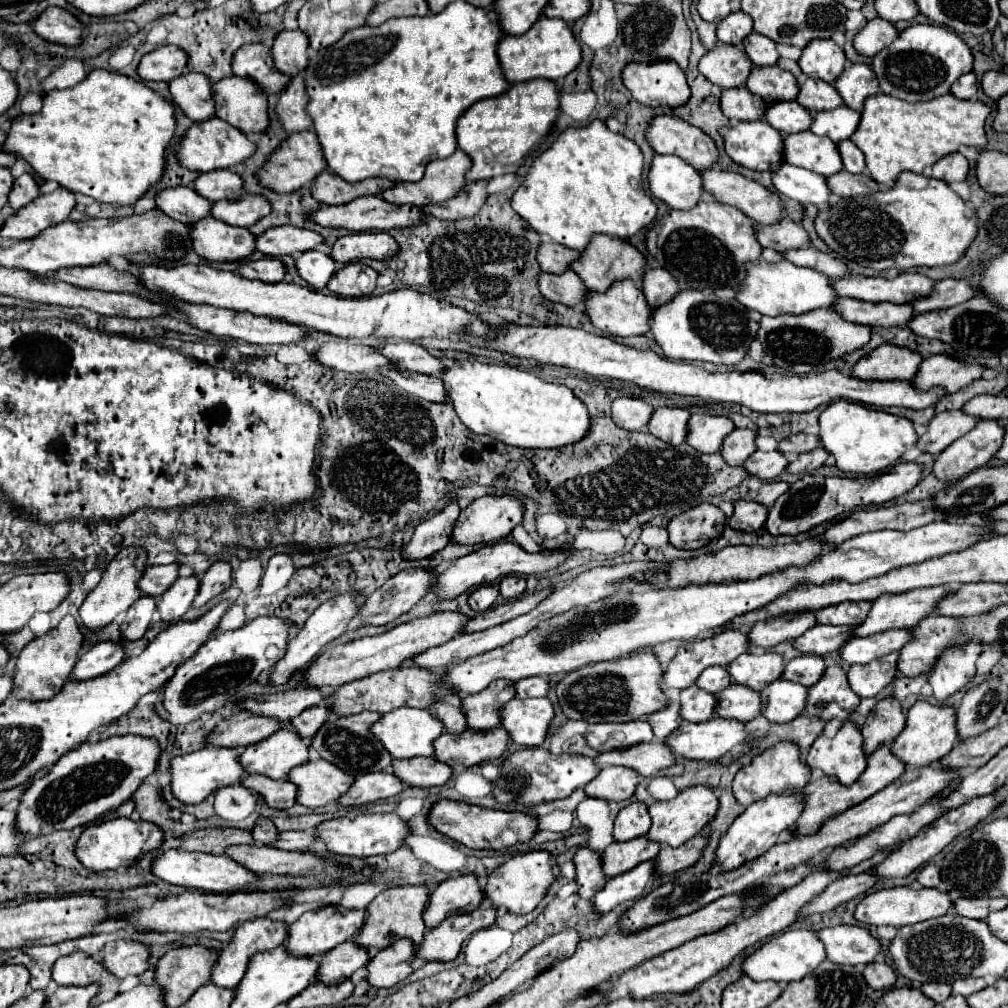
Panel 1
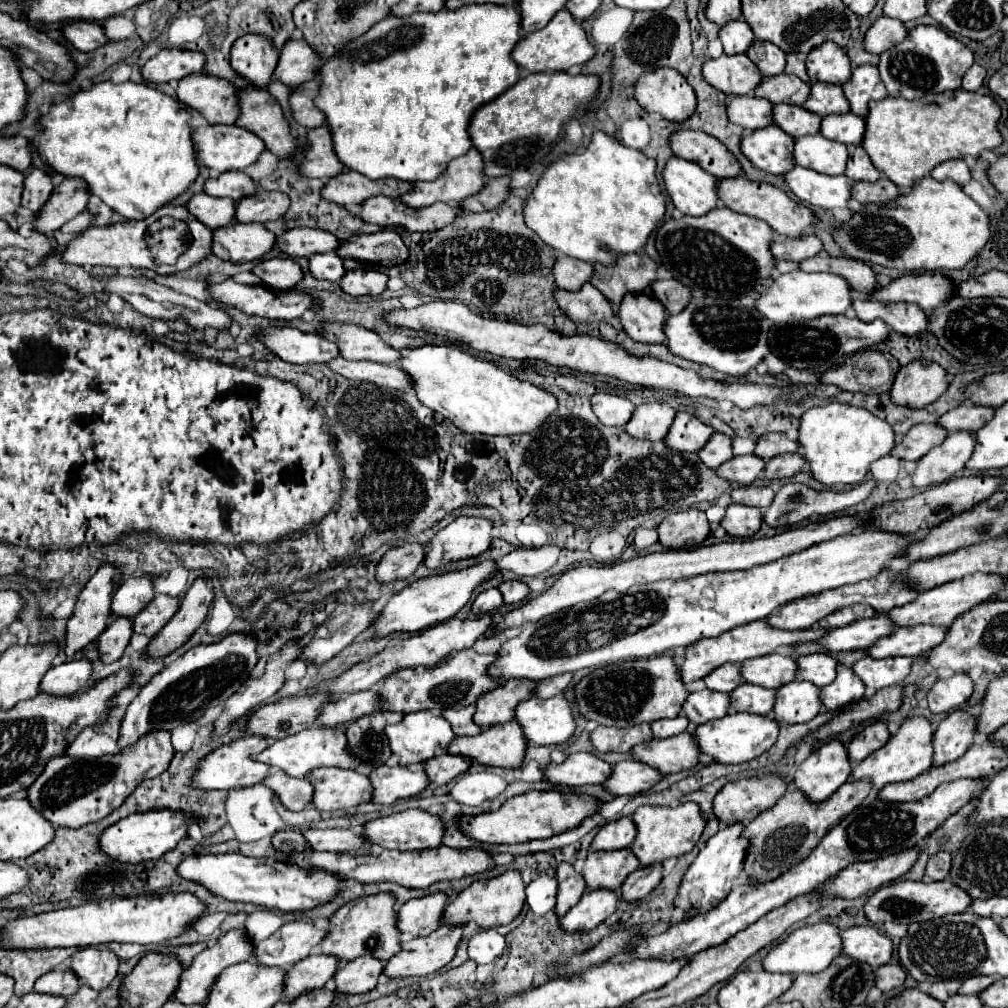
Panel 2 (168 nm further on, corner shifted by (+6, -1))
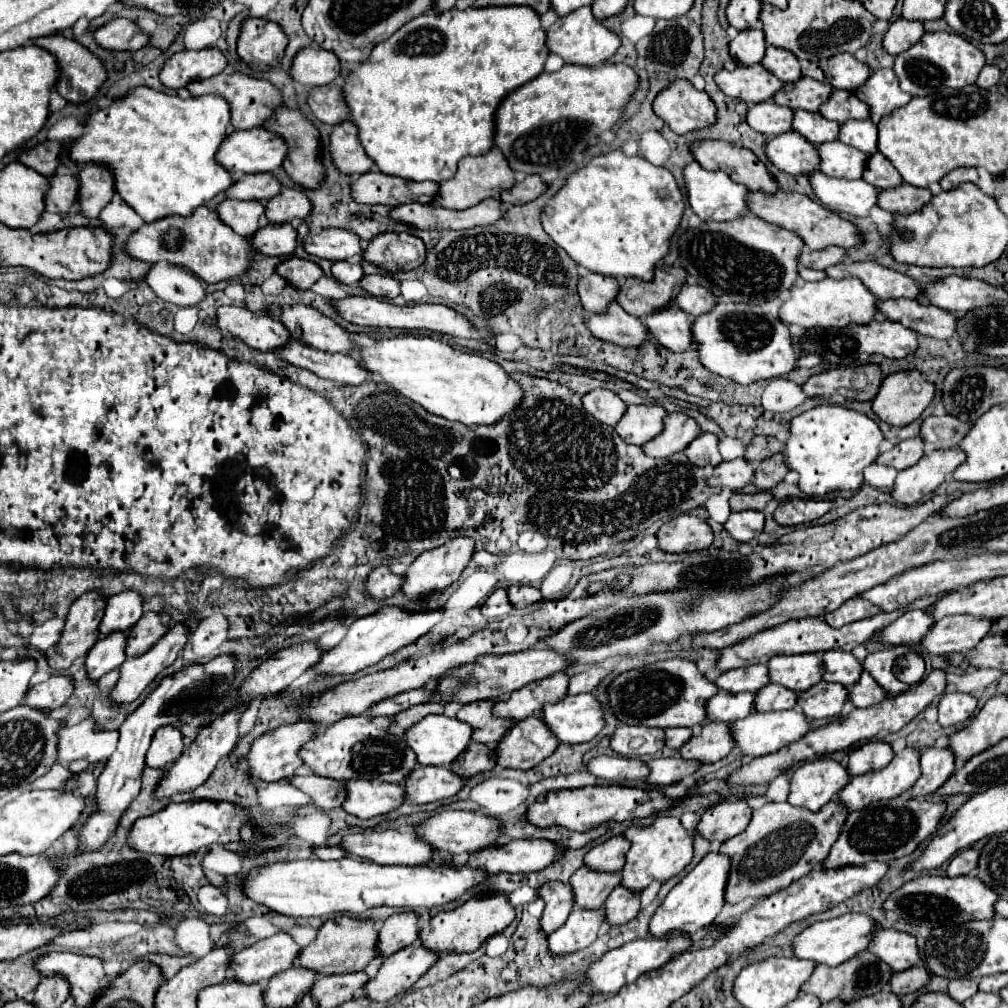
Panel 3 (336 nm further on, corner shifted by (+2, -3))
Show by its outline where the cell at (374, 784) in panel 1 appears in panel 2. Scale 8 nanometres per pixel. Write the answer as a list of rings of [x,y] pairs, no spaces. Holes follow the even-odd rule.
[[[381,765],[375,771],[371,771],[369,777],[373,783],[373,803],[379,805],[391,805],[399,799],[417,797],[429,785],[429,777],[423,769],[411,771],[403,765]]]

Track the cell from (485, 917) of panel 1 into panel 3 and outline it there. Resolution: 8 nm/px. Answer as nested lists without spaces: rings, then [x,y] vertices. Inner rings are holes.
[[[413,943],[383,959],[383,965],[367,985],[365,991],[375,1001],[387,1001],[407,991],[419,977],[423,977],[437,961],[439,953],[427,949],[423,943]]]

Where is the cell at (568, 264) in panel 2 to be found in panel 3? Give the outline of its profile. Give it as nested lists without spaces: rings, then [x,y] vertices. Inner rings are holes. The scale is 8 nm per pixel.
[[[589,273],[579,277],[579,297],[581,305],[587,311],[599,311],[611,303],[619,291],[619,281],[615,277],[599,275],[599,273]]]

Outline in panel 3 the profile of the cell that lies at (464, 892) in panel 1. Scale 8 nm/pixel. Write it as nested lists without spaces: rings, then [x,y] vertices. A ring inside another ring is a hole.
[[[397,913],[391,915],[379,929],[379,951],[381,955],[391,955],[407,945],[413,945],[419,939],[419,915]]]

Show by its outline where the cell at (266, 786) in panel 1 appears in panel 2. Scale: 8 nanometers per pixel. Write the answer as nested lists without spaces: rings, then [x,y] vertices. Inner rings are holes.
[[[273,771],[263,783],[271,787],[281,799],[281,803],[291,811],[303,811],[307,805],[311,805],[313,789],[307,779],[287,777],[287,773],[283,771]]]

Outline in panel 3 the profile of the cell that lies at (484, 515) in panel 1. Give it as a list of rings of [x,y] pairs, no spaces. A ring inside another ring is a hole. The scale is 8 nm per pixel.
[[[459,535],[445,545],[421,553],[407,569],[407,581],[403,583],[405,595],[425,595],[443,589],[459,579],[475,553],[475,539]]]

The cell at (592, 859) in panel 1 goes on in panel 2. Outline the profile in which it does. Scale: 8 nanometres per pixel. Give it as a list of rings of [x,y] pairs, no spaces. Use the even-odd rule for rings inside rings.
[[[561,863],[555,871],[555,879],[557,879],[557,905],[555,905],[555,913],[559,913],[559,917],[563,917],[577,901],[579,897],[585,893],[585,885],[583,885],[583,877],[581,873],[577,873],[573,869],[573,865],[569,863]]]

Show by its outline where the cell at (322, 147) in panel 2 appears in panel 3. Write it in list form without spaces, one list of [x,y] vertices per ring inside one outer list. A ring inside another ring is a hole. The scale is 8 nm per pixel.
[[[349,121],[333,127],[331,141],[329,141],[329,153],[331,153],[333,165],[343,175],[361,175],[361,173],[375,169],[371,159],[367,159],[363,147],[359,147],[357,131],[353,123]]]

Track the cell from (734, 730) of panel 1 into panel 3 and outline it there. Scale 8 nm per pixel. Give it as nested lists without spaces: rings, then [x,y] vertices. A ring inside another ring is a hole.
[[[797,709],[771,711],[771,713],[753,711],[749,717],[733,721],[729,725],[729,731],[731,731],[733,743],[737,745],[737,749],[741,751],[743,757],[761,757],[761,755],[767,755],[767,753],[775,753],[777,749],[781,749],[781,747],[797,741],[799,737],[803,737],[809,731],[809,721]]]

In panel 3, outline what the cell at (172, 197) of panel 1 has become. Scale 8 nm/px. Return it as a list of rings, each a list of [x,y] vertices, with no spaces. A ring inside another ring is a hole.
[[[225,199],[217,207],[217,217],[223,219],[237,235],[249,237],[259,229],[259,217],[263,215],[265,207],[257,201],[237,201]]]

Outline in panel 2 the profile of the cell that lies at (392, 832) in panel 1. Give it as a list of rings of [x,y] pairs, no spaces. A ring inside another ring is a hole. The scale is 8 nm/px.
[[[407,809],[389,817],[371,821],[365,827],[365,837],[373,845],[397,851],[421,851],[441,845],[445,823],[439,815],[423,809]]]

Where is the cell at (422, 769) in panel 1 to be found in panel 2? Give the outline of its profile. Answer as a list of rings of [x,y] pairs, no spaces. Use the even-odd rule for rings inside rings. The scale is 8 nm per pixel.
[[[441,753],[439,757],[433,757],[425,763],[425,771],[433,785],[447,785],[449,781],[467,773],[471,765],[473,765],[473,761],[465,755]]]

